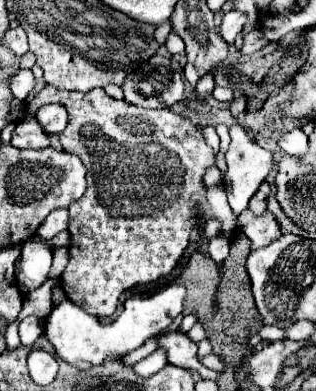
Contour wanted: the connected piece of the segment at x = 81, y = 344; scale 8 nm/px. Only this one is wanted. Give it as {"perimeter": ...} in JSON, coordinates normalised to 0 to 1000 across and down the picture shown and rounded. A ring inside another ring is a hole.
{"perimeter":[[[566,724],[522,734],[516,744],[478,760],[415,760],[396,770],[389,801],[358,826],[339,831],[320,826],[307,811],[269,801],[231,770],[206,765],[199,775],[174,780],[168,795],[155,801],[142,826],[142,852],[199,923],[250,944],[282,944],[294,934],[320,934],[358,903],[370,908],[415,903],[421,893],[446,887],[478,857],[528,841],[547,826],[547,816],[573,801],[579,765],[585,765],[585,734]]]}

